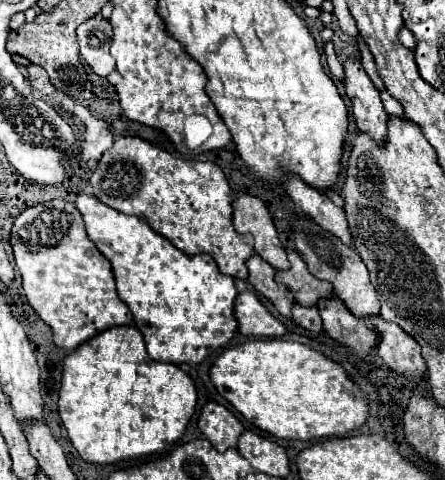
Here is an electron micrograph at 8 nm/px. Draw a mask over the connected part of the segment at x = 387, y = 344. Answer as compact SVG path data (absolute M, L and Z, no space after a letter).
M370 317L370 325L378 335L378 355L394 373L406 377L408 381L420 383L426 373L426 361L420 355L420 345L414 343L410 335L406 335L400 327L382 317Z

